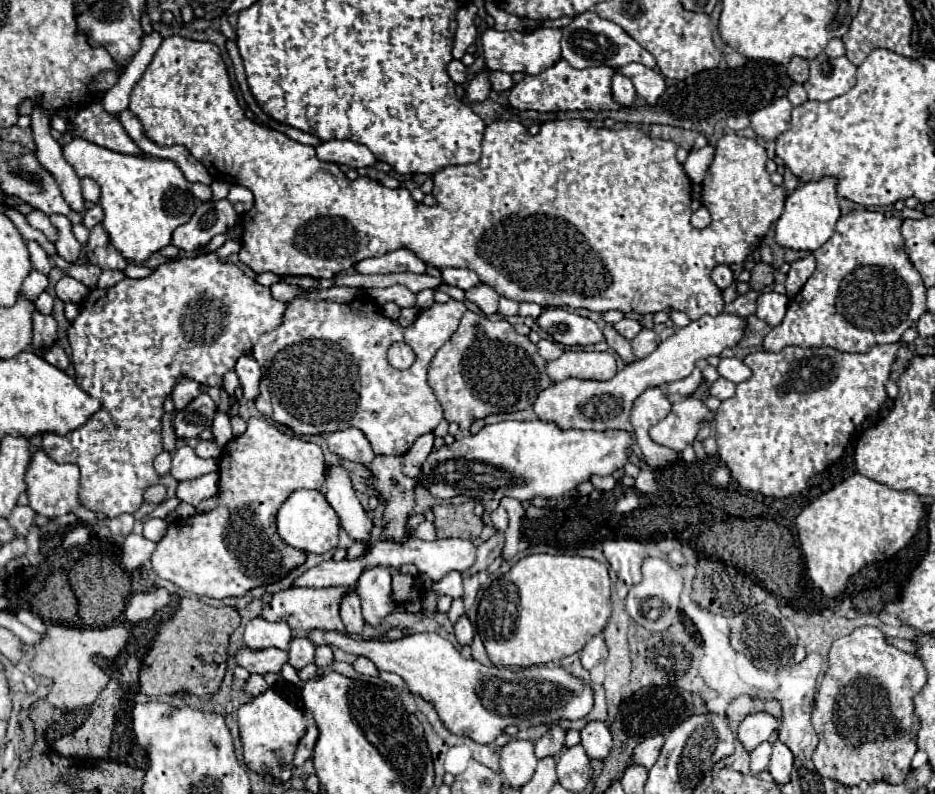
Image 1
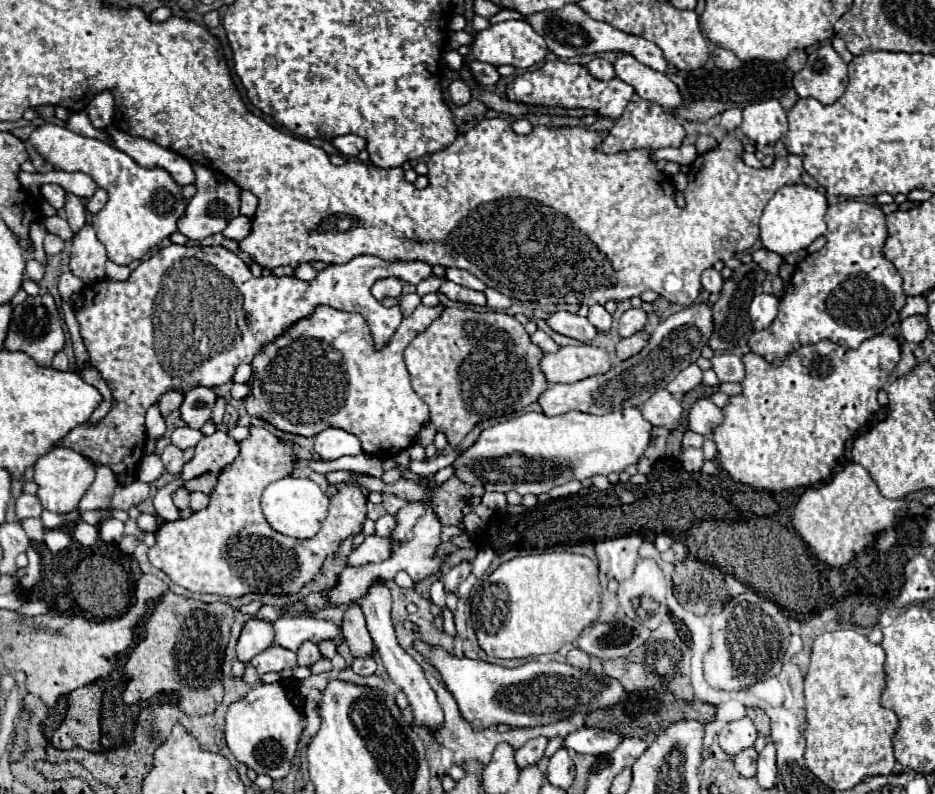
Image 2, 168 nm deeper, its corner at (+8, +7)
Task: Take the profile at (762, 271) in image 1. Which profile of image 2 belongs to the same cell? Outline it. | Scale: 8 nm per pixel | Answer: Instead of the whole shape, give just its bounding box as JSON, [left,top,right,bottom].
[708,264,766,352]

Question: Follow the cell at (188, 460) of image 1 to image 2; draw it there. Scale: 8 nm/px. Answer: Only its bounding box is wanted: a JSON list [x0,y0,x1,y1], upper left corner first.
[162,446,184,476]

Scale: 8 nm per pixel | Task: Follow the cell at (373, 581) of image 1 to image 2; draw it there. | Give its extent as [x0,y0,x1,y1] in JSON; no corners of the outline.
[360,582,444,738]

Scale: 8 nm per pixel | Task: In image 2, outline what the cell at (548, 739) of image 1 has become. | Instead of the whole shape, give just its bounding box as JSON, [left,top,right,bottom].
[514,736,548,770]

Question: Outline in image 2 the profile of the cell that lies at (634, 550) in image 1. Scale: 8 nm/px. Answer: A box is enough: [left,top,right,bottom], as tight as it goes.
[596,536,640,582]

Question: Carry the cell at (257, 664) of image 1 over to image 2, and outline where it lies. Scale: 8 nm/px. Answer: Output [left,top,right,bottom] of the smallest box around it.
[250,644,298,672]

